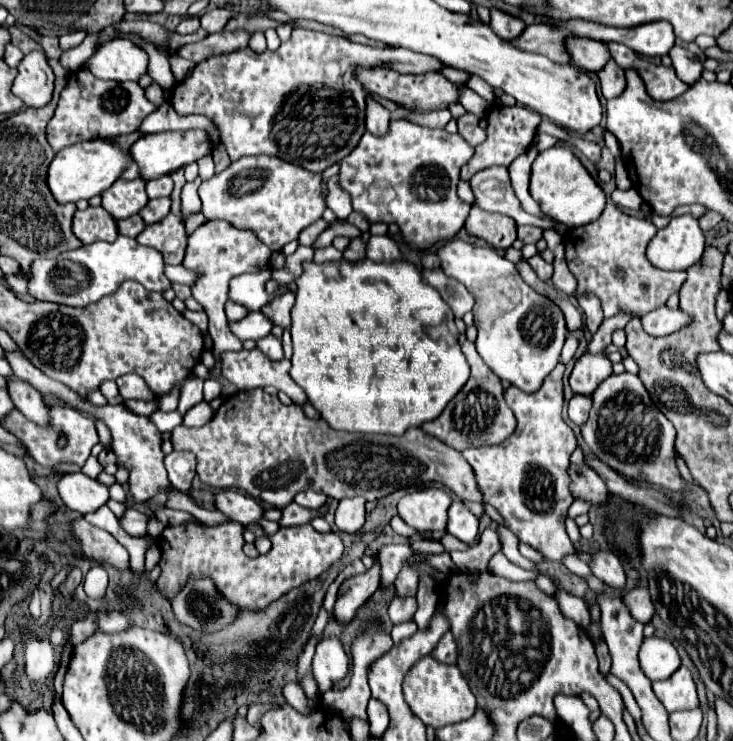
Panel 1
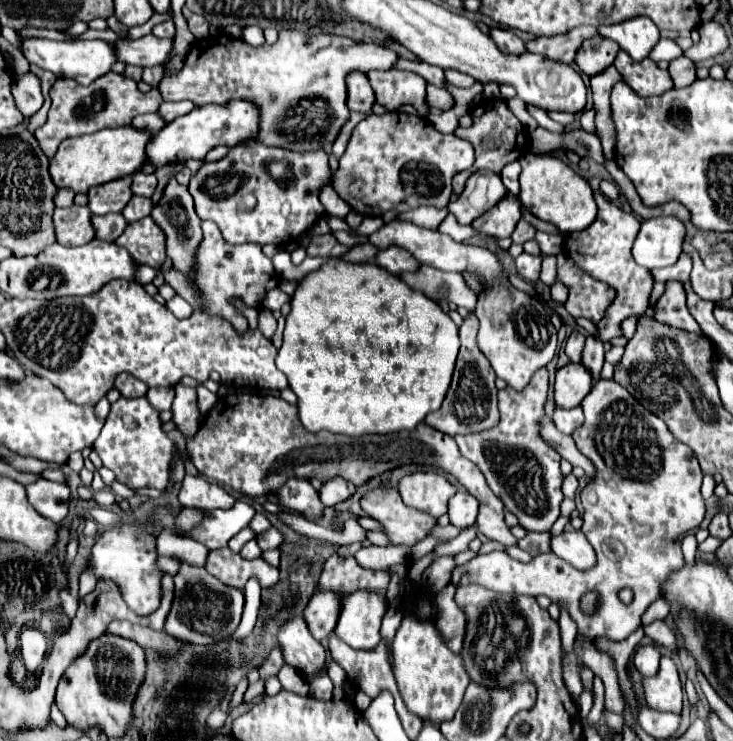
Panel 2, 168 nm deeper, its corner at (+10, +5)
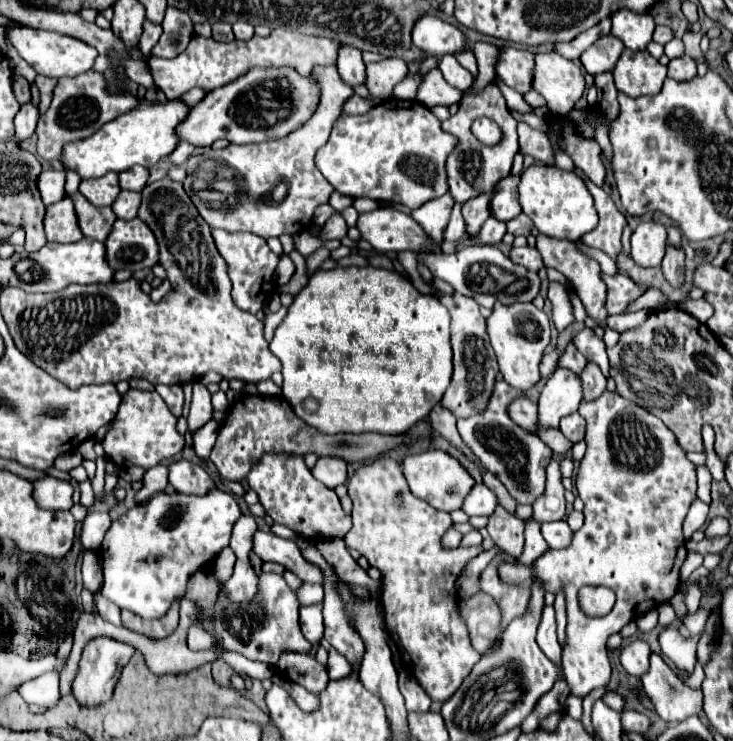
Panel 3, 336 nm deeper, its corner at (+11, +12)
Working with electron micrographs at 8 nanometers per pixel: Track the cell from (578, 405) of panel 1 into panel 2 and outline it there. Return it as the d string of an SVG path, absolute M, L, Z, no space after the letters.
M575 407L571 411L555 411L553 423L555 423L555 427L561 433L571 435L577 427L581 427L581 423L583 423L583 411L581 411L581 407Z

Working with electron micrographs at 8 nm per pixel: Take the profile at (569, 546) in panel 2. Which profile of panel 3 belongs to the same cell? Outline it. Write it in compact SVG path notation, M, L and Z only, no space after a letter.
M558 520L542 524L542 536L550 548L568 548L568 544L572 544L574 532L570 530L566 520Z

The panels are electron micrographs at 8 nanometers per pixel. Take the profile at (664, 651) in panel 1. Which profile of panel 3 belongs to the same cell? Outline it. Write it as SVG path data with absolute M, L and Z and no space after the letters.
M632 640L632 642L624 644L624 648L620 652L620 662L628 674L640 678L648 672L650 654L652 654L652 650L644 640Z

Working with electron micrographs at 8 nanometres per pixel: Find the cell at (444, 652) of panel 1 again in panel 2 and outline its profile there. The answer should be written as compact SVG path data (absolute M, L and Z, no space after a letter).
M447 585L437 593L437 627L441 627L441 635L445 635L445 643L449 643L451 651L461 653L465 631L467 631L467 615L455 601L455 585Z

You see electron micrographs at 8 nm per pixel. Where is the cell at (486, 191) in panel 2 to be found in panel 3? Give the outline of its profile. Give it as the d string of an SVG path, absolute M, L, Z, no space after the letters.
M484 194L484 196L476 196L472 200L468 200L464 206L462 206L462 216L466 220L466 226L468 226L468 234L470 236L476 236L480 226L486 222L486 218L490 216L488 214L488 202L490 202L490 196Z

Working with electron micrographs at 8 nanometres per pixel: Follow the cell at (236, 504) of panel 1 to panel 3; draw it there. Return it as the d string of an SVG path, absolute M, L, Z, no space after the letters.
M176 460L170 466L170 484L180 494L194 494L194 496L206 496L212 488L216 488L210 474L188 460Z

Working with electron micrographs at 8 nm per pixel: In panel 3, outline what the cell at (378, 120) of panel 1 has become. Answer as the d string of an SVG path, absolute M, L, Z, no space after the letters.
M342 46L340 52L338 52L338 72L340 72L340 78L356 88L360 84L364 84L366 80L366 66L364 66L364 60L362 60L362 52L358 48L352 48L352 46Z

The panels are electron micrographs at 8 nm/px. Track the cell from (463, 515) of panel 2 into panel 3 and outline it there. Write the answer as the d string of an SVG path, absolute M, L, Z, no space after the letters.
M474 468L474 478L476 478L476 484L472 488L472 492L468 492L468 496L464 498L464 504L462 504L462 510L468 514L468 516L490 516L498 504L496 496L478 480L478 472Z

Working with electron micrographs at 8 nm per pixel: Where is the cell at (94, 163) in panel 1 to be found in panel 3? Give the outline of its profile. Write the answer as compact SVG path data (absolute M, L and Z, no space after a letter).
M142 100L128 114L122 114L116 120L104 124L96 136L90 136L88 140L76 140L76 144L64 144L62 164L66 170L78 172L80 178L98 178L108 172L124 172L136 164L150 168L176 148L178 138L174 128L186 118L188 110L190 108L180 100L154 104Z

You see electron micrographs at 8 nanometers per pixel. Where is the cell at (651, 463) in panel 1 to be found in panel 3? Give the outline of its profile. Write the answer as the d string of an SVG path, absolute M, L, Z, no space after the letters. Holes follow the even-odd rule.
M604 390L602 398L598 400L592 400L592 402L582 402L578 412L586 418L588 426L586 426L586 436L584 436L584 442L586 442L586 454L580 462L580 470L578 470L578 476L576 476L576 488L578 488L578 496L582 498L584 502L584 526L576 532L572 544L566 548L566 550L546 550L544 556L538 556L534 560L532 566L526 566L526 564L520 564L520 560L514 560L514 562L504 562L500 564L498 568L498 576L504 584L512 584L512 586L522 586L522 588L532 588L532 584L536 580L540 580L542 588L546 592L552 592L552 594L558 594L562 592L564 598L566 598L566 610L568 610L568 628L566 628L566 634L568 634L568 640L566 640L566 646L564 646L564 652L562 652L562 668L564 668L564 674L566 674L566 682L568 682L568 688L570 688L570 694L572 696L580 696L584 698L588 692L592 692L594 688L604 688L608 684L608 678L610 678L610 660L608 660L608 650L606 650L606 640L610 634L616 634L620 632L630 620L636 620L638 616L642 616L644 612L652 610L652 608L658 608L660 604L668 602L676 590L678 590L678 584L680 584L680 566L682 562L686 560L686 546L684 546L684 536L682 536L682 524L684 524L684 518L688 514L688 508L692 504L692 500L696 498L696 464L688 460L686 452L680 448L680 444L676 444L676 436L672 436L672 430L664 428L664 424L660 424L660 418L658 416L652 416L648 410L632 404L632 402L626 402L618 392L610 392L610 390ZM582 586L606 586L610 590L616 592L616 604L612 608L612 612L604 618L590 618L586 616L580 608L578 608L578 600L576 600L576 592L582 588Z

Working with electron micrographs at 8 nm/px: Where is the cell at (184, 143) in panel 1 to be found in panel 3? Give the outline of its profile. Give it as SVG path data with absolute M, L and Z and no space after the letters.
M252 68L236 82L208 92L176 126L176 136L180 142L190 142L196 148L212 146L218 138L226 138L232 144L278 140L310 120L318 100L318 82L296 74L292 68Z

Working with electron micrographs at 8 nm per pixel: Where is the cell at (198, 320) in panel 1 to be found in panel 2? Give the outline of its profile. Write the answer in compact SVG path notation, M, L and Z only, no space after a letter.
M175 295L173 299L169 299L169 301L165 303L165 307L167 307L175 317L179 317L179 319L189 317L191 311L193 311L193 307L189 307L189 303L187 303L185 299L181 299L179 295Z

